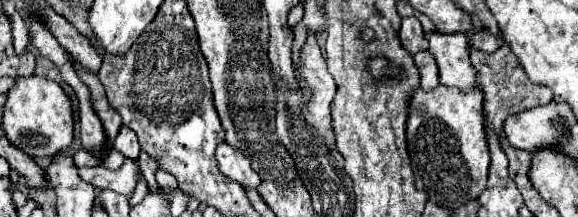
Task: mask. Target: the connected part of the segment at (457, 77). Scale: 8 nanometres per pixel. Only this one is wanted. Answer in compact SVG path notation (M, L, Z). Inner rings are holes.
M429 34L429 52L437 60L439 80L445 86L455 86L461 92L481 90L477 82L477 70L469 60L469 38L465 34Z

